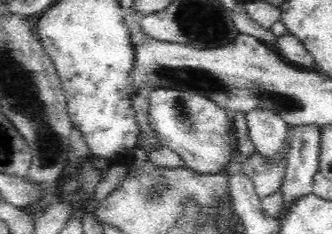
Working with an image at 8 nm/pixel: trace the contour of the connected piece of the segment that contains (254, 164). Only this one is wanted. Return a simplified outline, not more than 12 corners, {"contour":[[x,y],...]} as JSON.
{"contour":[[256,152],[240,157],[261,199],[281,190],[284,157],[266,161]]}

